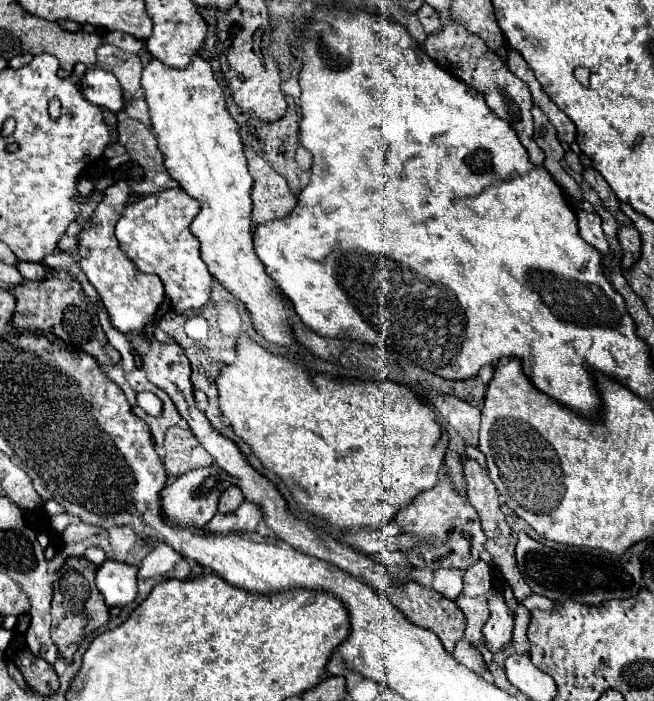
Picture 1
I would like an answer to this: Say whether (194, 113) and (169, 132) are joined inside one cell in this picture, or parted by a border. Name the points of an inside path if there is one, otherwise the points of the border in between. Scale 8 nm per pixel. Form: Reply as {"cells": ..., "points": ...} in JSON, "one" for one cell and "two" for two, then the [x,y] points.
{"cells":"one","points":[[176,115]]}

